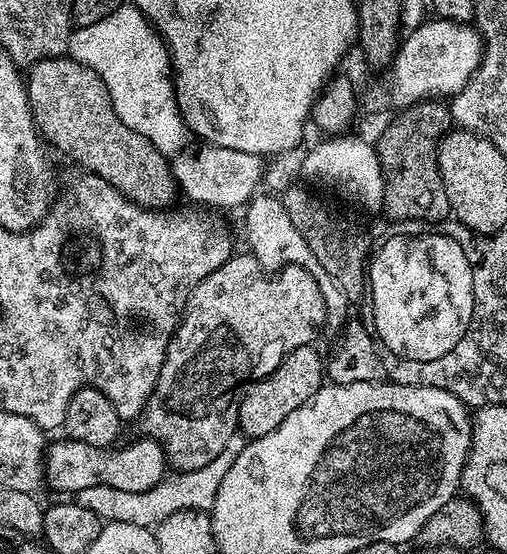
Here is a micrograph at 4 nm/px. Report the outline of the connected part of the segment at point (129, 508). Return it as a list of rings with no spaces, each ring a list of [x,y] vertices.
[[[234,436],[230,438],[229,445],[223,448],[223,452],[219,452],[219,456],[211,460],[211,464],[203,464],[203,468],[194,470],[166,473],[159,484],[155,484],[155,488],[147,488],[147,492],[123,492],[119,488],[107,488],[107,484],[99,484],[93,488],[83,488],[76,494],[75,500],[83,508],[95,512],[95,516],[100,518],[102,523],[139,524],[150,528],[155,528],[175,512],[184,510],[209,512],[215,504],[219,484],[223,476],[227,476],[227,468],[231,468],[242,445],[242,439]]]

